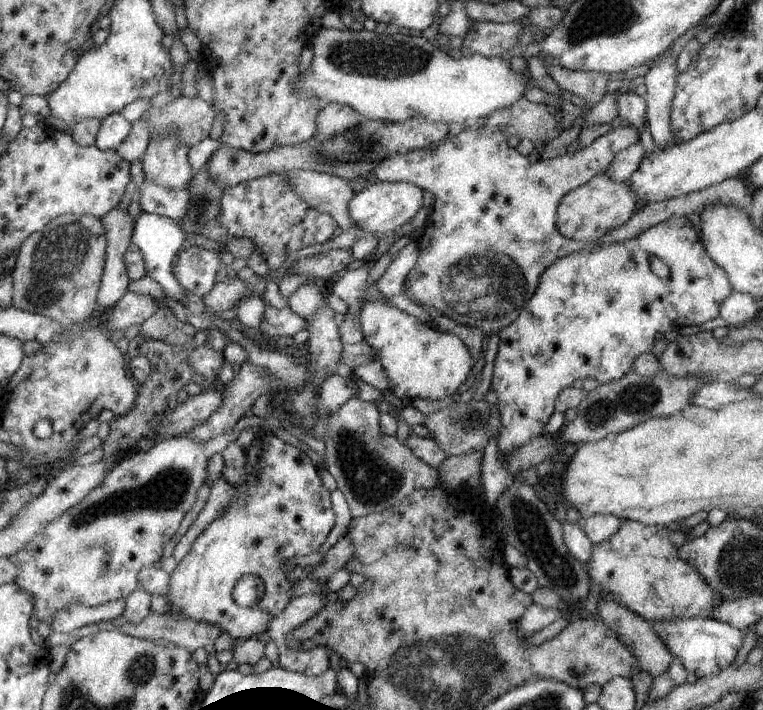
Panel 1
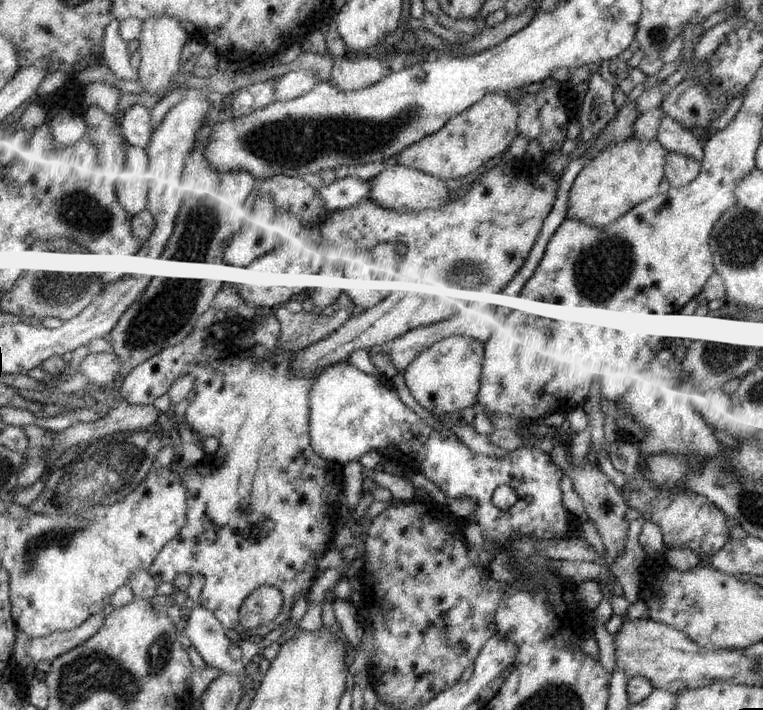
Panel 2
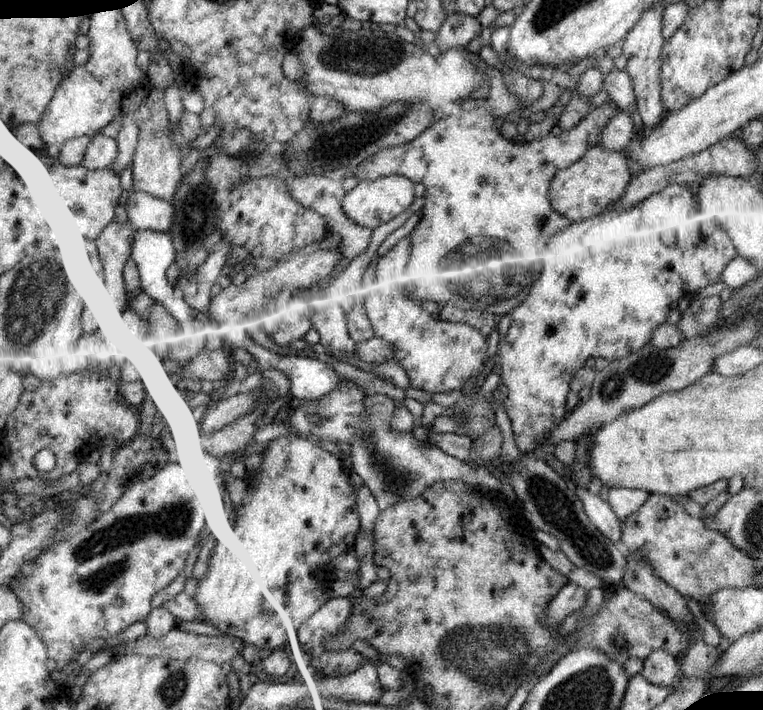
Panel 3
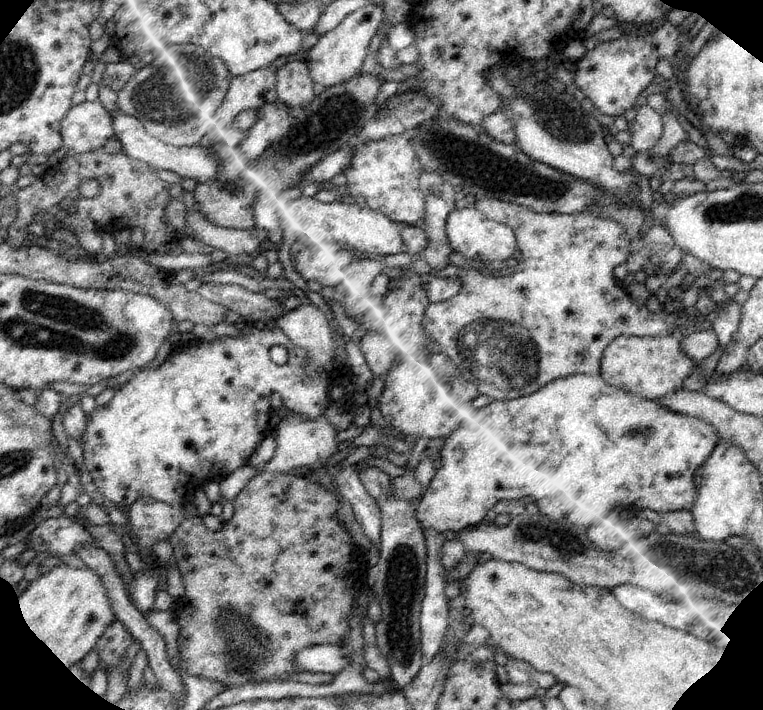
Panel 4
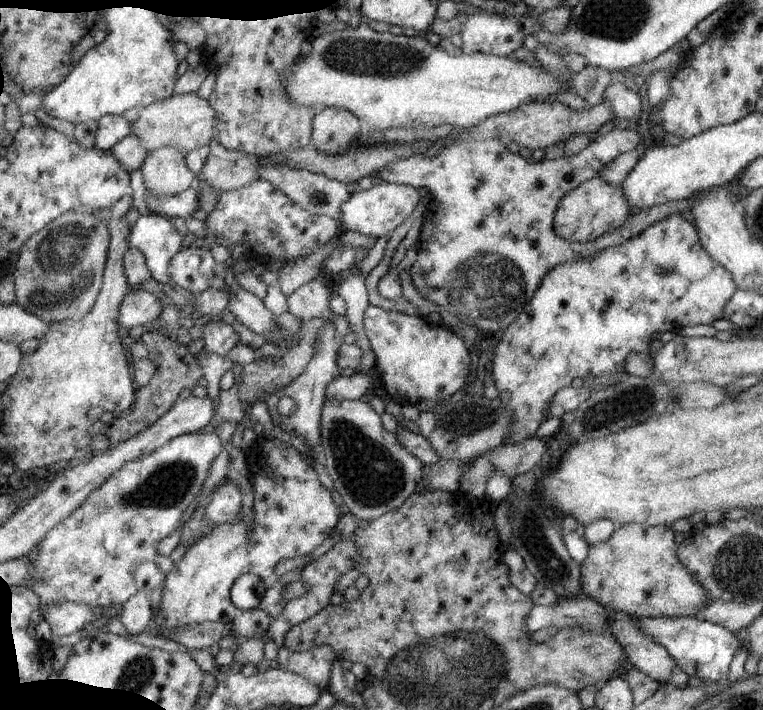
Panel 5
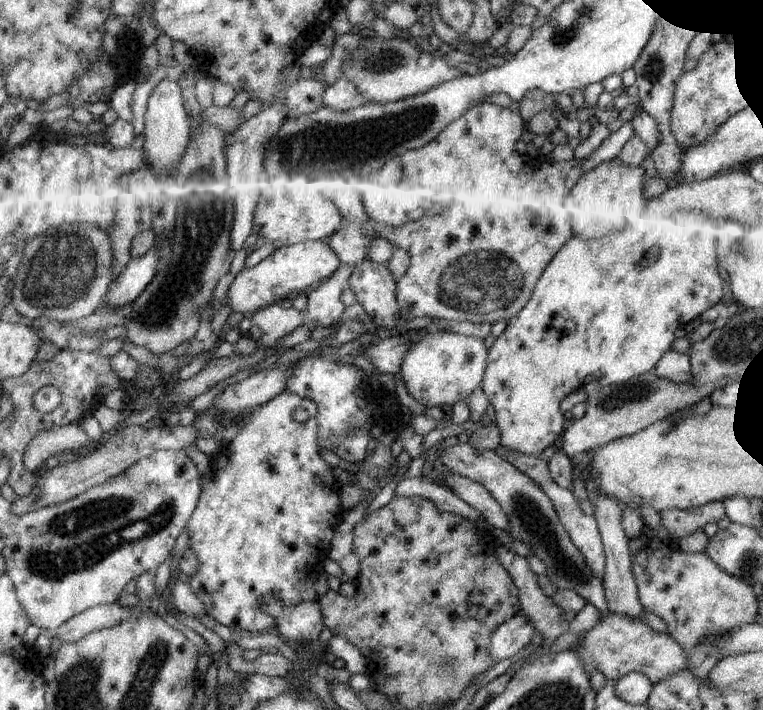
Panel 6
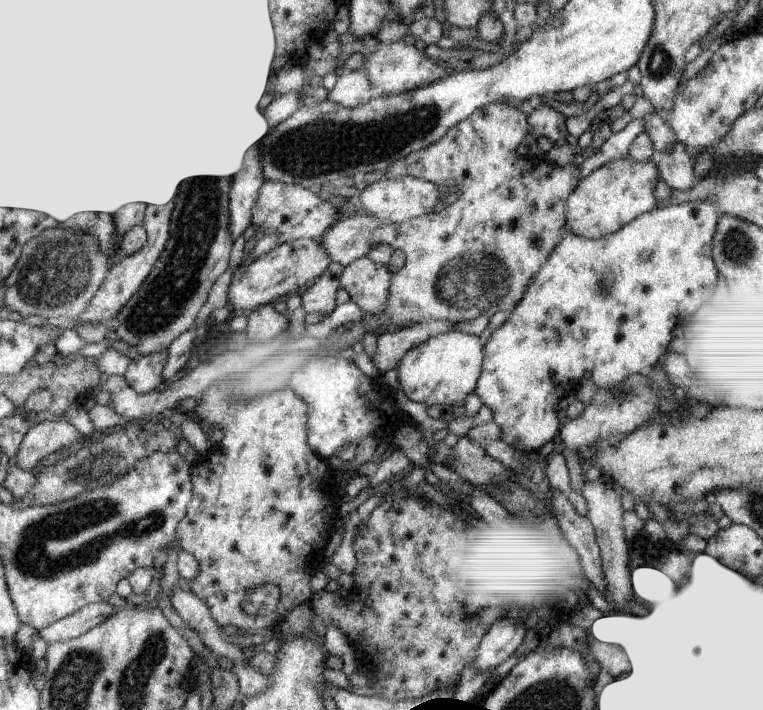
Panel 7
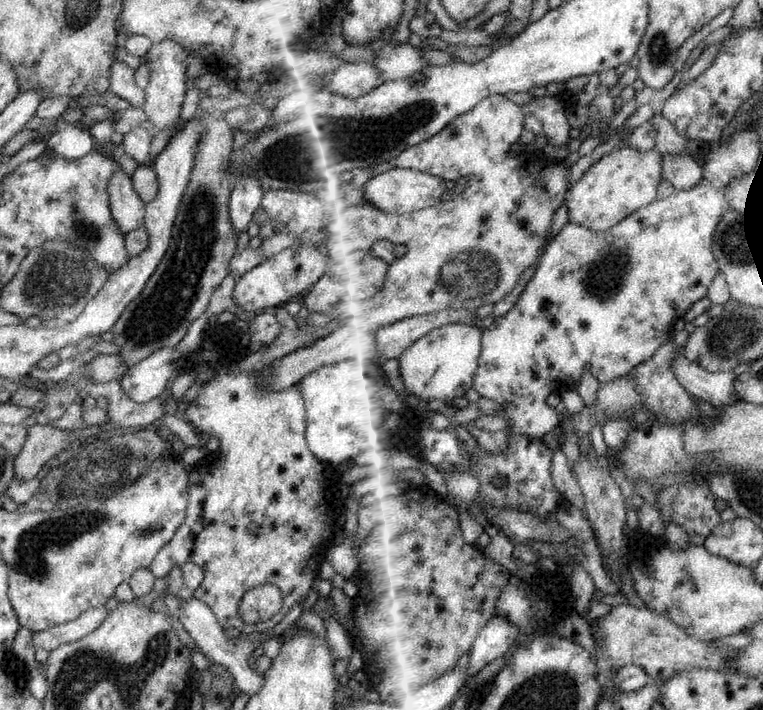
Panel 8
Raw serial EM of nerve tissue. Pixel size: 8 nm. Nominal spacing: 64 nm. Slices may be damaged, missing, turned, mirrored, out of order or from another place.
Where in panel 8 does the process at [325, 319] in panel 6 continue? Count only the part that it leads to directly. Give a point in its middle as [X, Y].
[322, 300]

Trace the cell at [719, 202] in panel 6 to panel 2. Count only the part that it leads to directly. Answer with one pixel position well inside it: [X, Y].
[761, 192]

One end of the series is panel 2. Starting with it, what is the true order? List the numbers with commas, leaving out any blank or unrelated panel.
2, 8, 7, 6, 4, 3, 1, 5

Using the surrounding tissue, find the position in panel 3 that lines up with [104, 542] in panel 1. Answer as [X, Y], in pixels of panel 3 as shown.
[117, 570]

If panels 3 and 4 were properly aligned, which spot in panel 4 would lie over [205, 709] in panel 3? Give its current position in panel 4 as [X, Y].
[15, 500]

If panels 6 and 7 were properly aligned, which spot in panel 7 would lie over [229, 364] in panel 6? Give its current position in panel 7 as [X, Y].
[224, 364]

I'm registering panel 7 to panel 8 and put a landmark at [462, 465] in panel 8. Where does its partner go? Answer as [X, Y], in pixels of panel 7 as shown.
[463, 471]

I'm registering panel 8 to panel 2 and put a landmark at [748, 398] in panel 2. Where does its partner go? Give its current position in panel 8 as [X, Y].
[753, 379]

